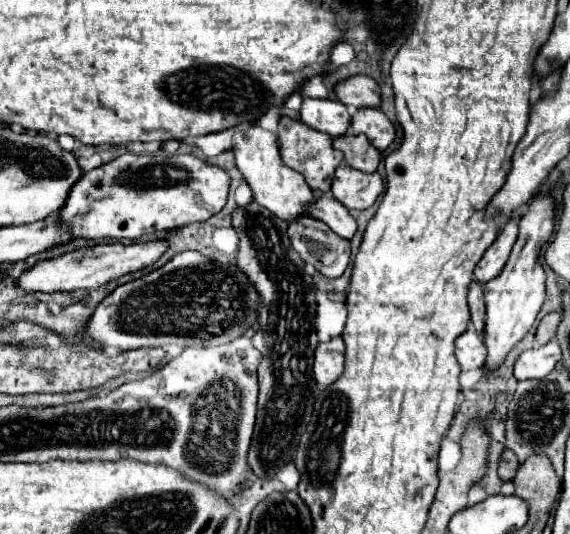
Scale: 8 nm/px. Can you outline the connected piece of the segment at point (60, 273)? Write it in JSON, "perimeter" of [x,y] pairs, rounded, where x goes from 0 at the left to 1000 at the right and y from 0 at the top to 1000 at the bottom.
{"perimeter":[[[275,449],[275,453],[237,453],[237,457],[212,457],[212,453],[195,453],[195,457],[170,457],[170,461],[153,461],[153,464],[135,464],[128,472],[118,472],[100,483],[72,487],[61,498],[47,502],[30,524],[30,539],[44,547],[128,547],[139,539],[174,539],[191,524],[202,524],[223,509],[240,509],[247,502],[265,498],[282,483],[282,476],[293,468],[293,453]]]}

